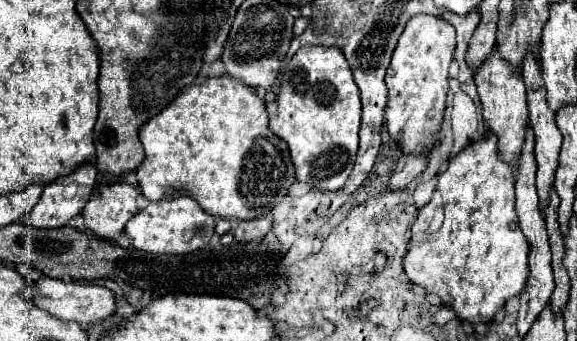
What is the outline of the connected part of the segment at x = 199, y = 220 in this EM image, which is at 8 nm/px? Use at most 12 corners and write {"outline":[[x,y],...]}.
{"outline":[[192,197],[150,203],[126,223],[134,247],[204,249],[216,219]]}

